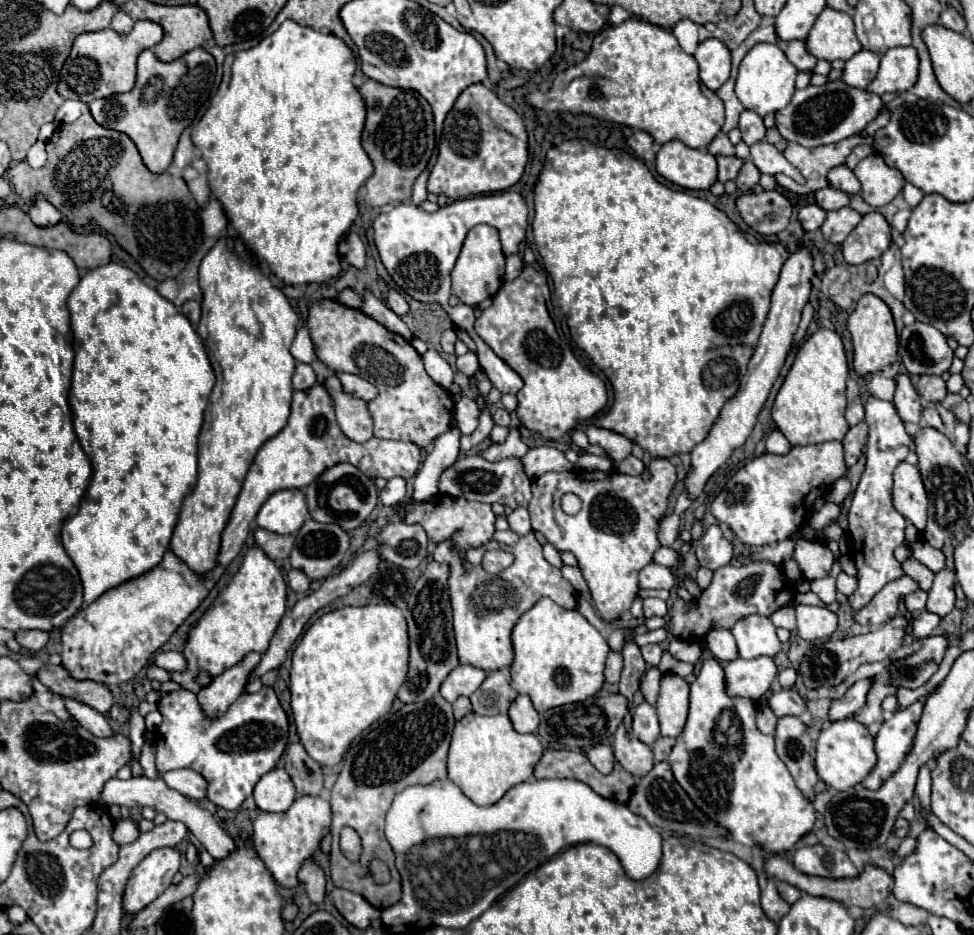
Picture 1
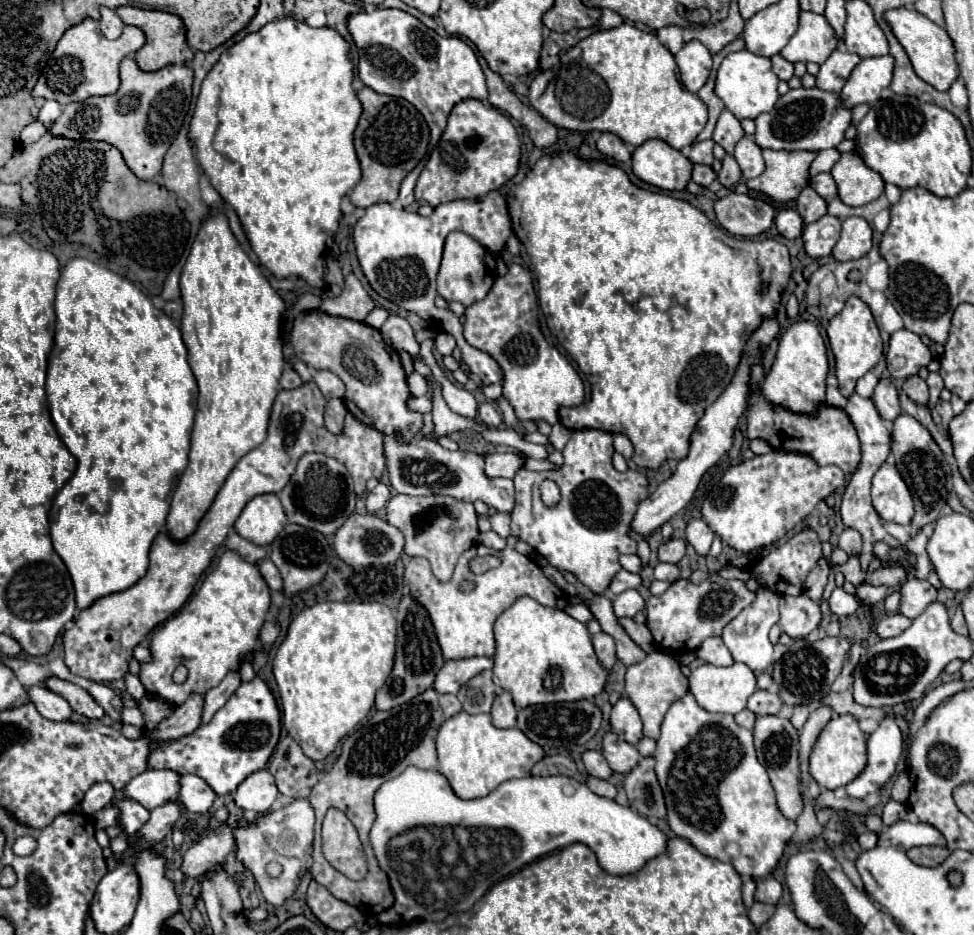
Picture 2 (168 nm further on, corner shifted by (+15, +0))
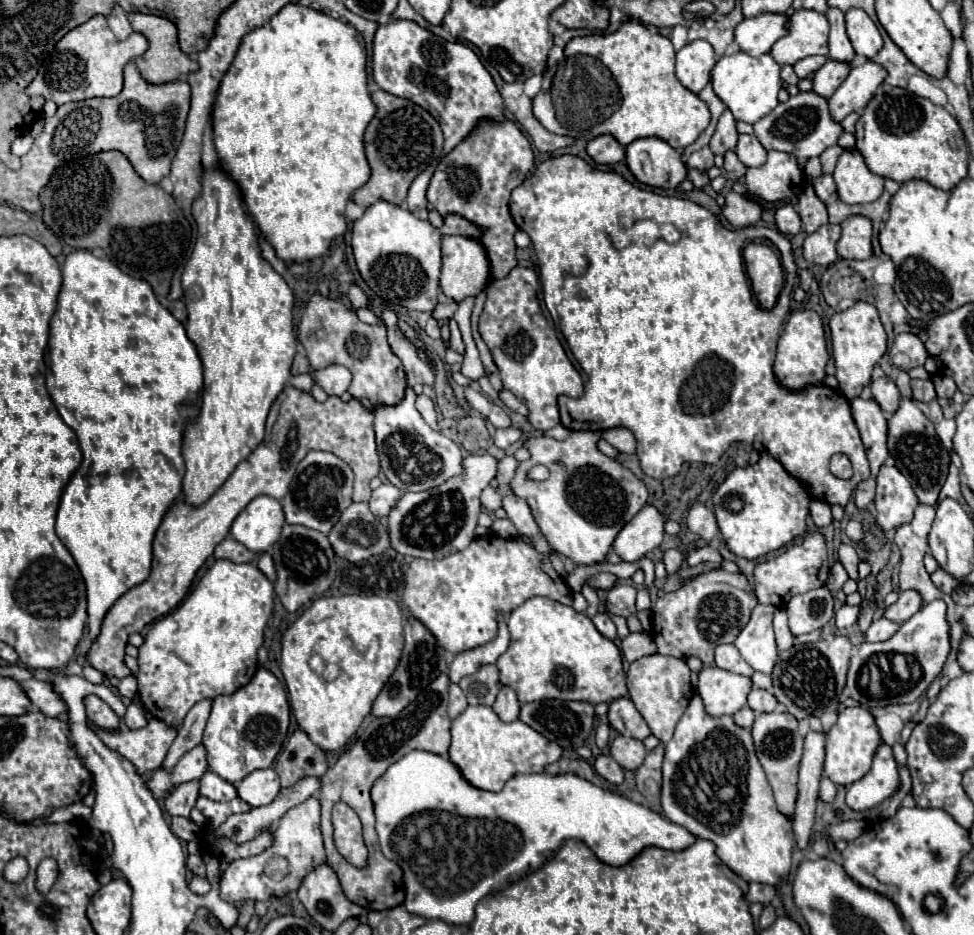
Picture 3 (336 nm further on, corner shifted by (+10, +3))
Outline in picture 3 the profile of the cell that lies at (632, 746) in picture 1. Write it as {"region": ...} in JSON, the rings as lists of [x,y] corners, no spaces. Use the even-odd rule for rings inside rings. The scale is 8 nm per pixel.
{"region":[[[617,736],[611,746],[611,756],[613,760],[623,768],[623,770],[637,770],[641,766],[641,762],[647,756],[647,750],[643,746],[641,740],[635,738],[625,738],[625,736]]]}

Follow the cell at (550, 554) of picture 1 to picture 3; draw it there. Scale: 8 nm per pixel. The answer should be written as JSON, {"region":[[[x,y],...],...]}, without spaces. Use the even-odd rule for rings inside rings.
{"region":[[[641,632],[641,634],[629,634],[627,638],[623,638],[621,640],[621,652],[623,652],[627,662],[635,662],[643,656],[655,654],[657,646],[649,634]]]}

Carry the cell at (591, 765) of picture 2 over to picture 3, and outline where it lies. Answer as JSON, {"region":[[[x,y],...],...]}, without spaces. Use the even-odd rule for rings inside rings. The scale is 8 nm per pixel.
{"region":[[[599,754],[599,756],[595,758],[595,770],[597,770],[605,780],[609,780],[611,784],[621,784],[621,782],[623,782],[623,768],[621,768],[611,756]]]}

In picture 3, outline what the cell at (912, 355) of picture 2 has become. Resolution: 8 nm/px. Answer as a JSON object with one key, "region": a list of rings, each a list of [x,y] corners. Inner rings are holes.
{"region":[[[903,332],[895,338],[889,354],[891,354],[891,360],[895,360],[895,364],[901,362],[903,370],[923,366],[929,356],[925,350],[925,344],[919,340],[919,336],[907,334],[907,332]]]}

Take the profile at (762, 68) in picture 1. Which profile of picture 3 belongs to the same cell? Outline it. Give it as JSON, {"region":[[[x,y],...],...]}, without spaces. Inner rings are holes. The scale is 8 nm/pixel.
{"region":[[[737,52],[733,56],[723,56],[711,70],[711,84],[715,94],[725,102],[725,106],[733,112],[735,120],[743,120],[755,124],[763,116],[767,116],[779,102],[777,92],[783,86],[779,76],[781,66],[771,58],[771,54],[763,54],[761,58],[753,58],[745,52]]]}

